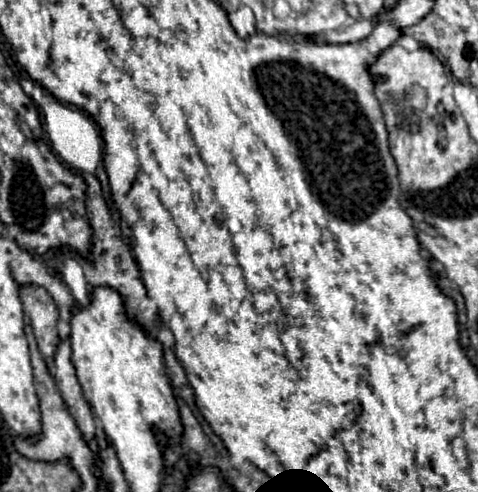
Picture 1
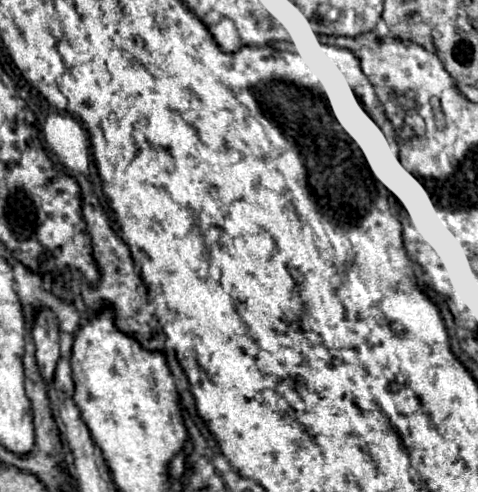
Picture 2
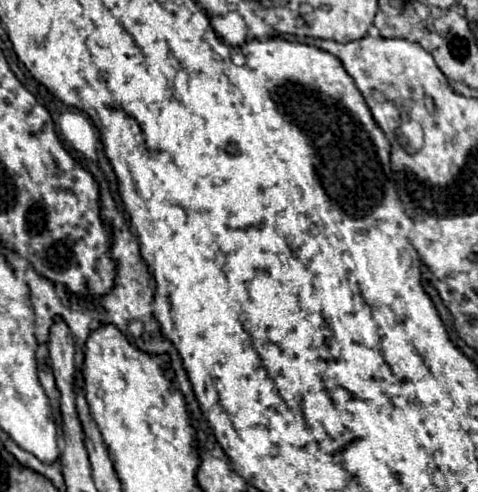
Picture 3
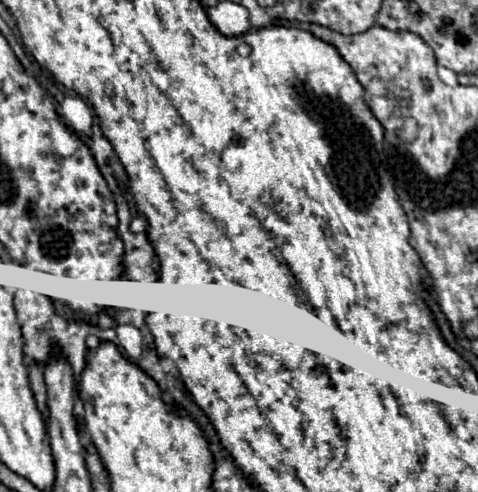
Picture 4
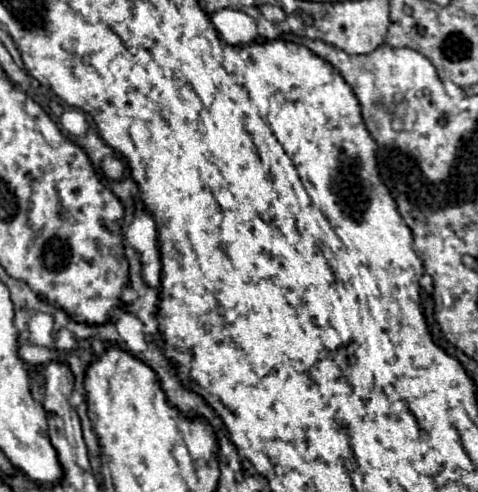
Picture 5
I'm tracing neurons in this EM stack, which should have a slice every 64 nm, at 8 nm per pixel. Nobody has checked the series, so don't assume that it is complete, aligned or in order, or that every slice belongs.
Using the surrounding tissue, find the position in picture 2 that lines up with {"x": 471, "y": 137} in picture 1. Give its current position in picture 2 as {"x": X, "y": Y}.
{"x": 472, "y": 131}

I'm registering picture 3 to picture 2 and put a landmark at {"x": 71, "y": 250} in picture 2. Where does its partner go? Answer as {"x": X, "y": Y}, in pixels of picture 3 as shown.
{"x": 82, "y": 248}

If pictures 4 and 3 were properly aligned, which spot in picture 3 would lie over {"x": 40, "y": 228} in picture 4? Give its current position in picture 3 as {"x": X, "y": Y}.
{"x": 46, "y": 242}

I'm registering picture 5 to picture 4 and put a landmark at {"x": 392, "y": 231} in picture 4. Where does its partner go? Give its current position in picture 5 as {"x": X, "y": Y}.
{"x": 391, "y": 238}

